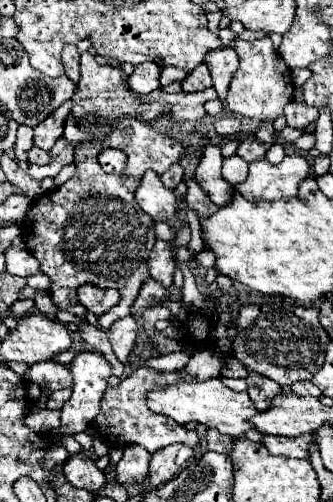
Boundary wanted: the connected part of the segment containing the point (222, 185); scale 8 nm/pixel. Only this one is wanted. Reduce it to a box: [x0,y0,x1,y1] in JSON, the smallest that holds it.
[195,144,231,206]

